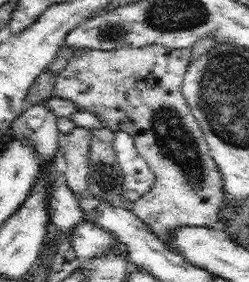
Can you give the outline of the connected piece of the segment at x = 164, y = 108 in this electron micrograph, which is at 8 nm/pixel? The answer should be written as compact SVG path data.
M149 44L138 48L137 46L123 46L118 47L116 50L92 50L91 48L74 49L74 55L69 59L68 64L62 70L57 73L55 85L53 88L53 96L58 98L65 98L71 100L77 104L79 110L89 110L93 112L104 127L108 127L115 133L124 131L128 133L135 140L135 147L138 153L144 161L148 164L148 167L154 172L155 184L150 191L146 192L136 203L134 203L132 212L133 214L148 226L152 230L152 234L156 234L156 238L162 239L168 247L172 247L171 239L172 232L176 232L178 228L184 227L214 227L218 222L218 214L220 211L220 205L224 201L224 184L222 182L222 176L217 168L216 162L214 162L212 156L210 156L209 146L207 145L205 134L197 123L195 116L191 113L184 94L182 94L182 83L185 77L188 65L192 59L192 51L190 48L167 50L162 45Z

